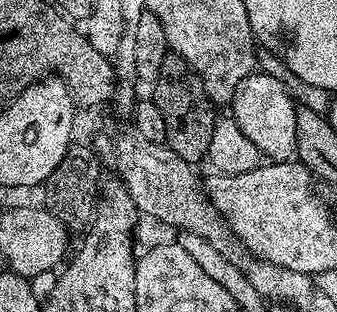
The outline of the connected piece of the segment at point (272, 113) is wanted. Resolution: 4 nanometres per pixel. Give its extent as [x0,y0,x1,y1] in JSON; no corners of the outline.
[228,72,297,162]

